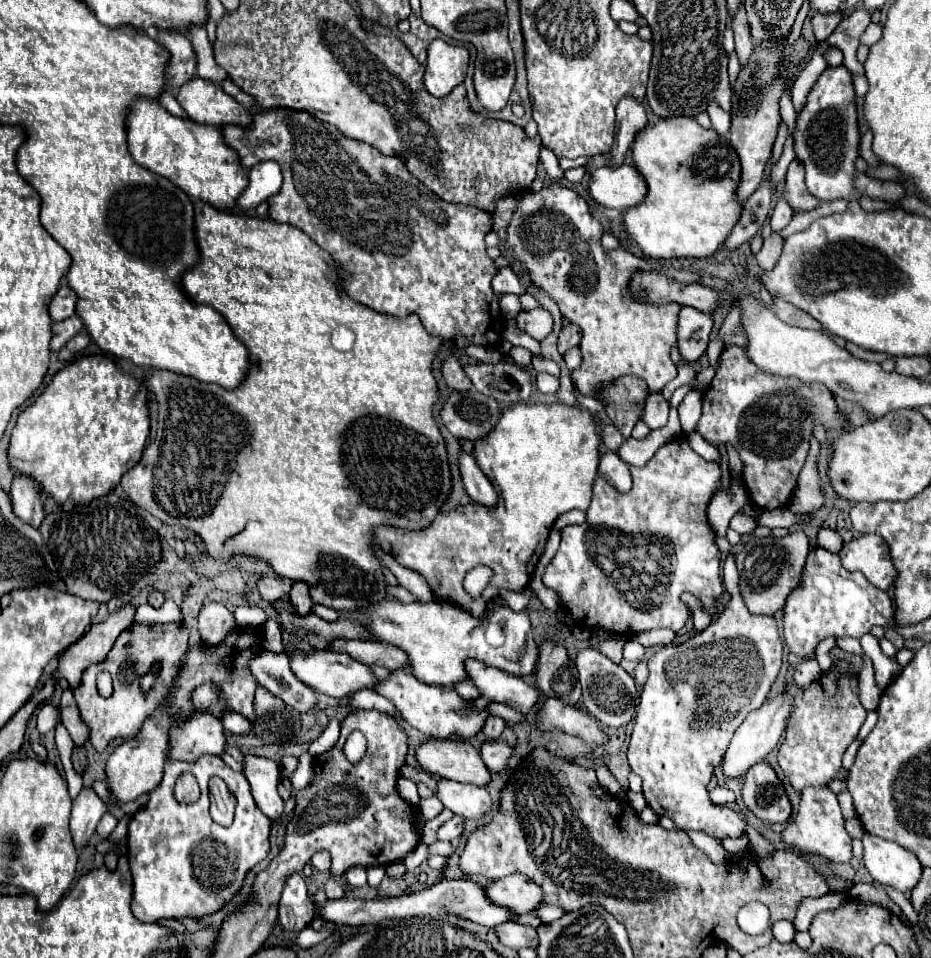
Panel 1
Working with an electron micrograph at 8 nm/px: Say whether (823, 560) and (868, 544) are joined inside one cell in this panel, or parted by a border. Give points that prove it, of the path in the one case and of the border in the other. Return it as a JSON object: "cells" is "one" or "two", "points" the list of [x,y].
{"cells":"two","points":[[839,554],[845,569],[860,571],[860,574],[863,574],[867,581],[872,583],[872,586],[886,590]]}

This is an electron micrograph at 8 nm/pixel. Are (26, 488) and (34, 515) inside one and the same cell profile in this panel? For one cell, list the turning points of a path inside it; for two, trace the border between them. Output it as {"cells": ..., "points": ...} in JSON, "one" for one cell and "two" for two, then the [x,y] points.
{"cells":"one","points":[[37,507]]}

